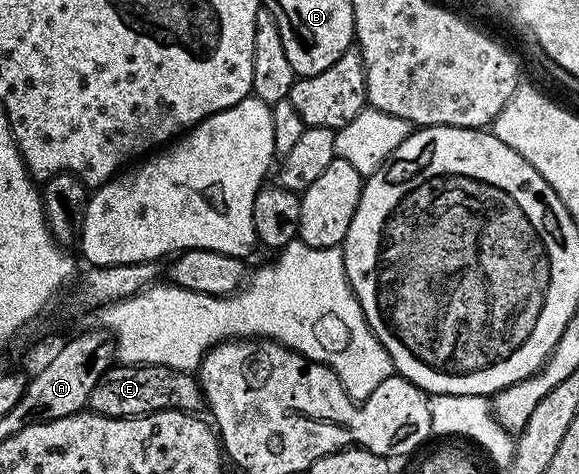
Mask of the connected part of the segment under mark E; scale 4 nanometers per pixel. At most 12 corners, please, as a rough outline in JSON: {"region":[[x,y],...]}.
{"region":[[115,363],[92,387],[89,412],[197,414],[193,372]]}

